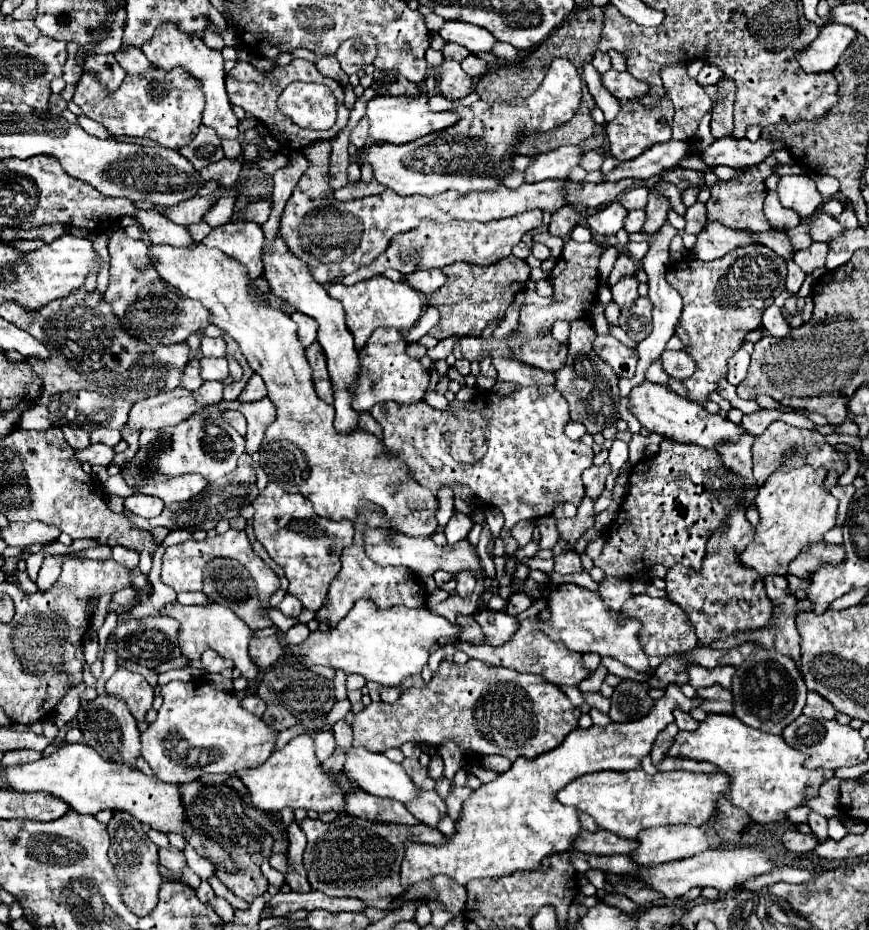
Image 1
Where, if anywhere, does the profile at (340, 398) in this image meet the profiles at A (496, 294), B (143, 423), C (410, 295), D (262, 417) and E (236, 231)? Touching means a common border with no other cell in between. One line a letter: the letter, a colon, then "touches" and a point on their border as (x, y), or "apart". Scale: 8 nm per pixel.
A: apart
B: apart
C: touches (344, 317)
D: apart
E: touches (261, 259)

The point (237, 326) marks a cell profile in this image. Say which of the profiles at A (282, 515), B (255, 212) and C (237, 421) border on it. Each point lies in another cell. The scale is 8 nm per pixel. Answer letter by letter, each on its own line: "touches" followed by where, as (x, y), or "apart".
A: touches (311, 503)
B: apart
C: apart

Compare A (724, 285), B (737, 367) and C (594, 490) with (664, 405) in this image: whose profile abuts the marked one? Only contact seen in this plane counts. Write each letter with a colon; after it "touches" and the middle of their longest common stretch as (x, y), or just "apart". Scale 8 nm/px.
A: touches (694, 401)
B: apart
C: apart

